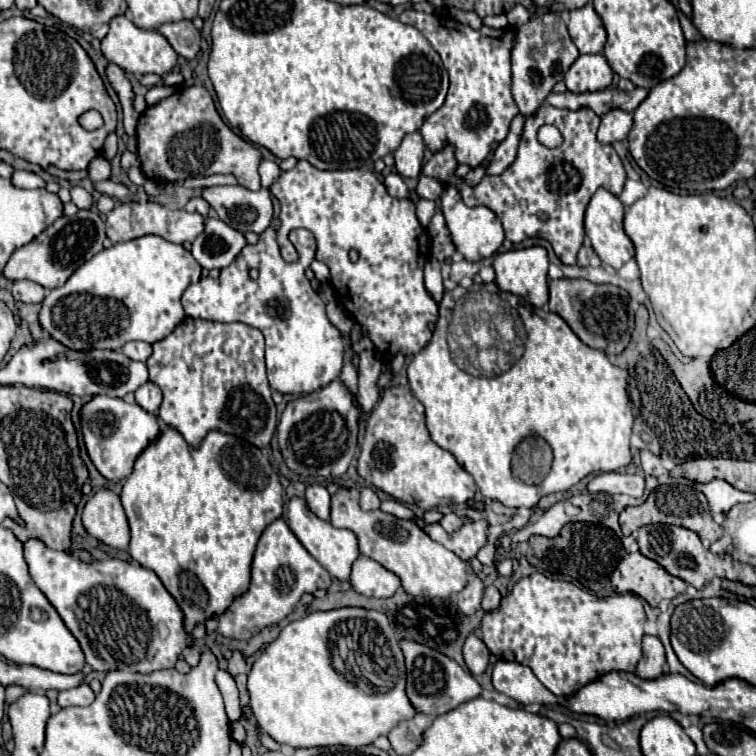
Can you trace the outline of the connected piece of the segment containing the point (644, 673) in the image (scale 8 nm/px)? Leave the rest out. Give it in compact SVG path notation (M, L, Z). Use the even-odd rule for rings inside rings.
M644 636L642 650L644 650L644 654L636 666L636 674L644 680L660 678L660 674L664 672L664 664L666 664L666 654L664 654L662 642L656 636Z

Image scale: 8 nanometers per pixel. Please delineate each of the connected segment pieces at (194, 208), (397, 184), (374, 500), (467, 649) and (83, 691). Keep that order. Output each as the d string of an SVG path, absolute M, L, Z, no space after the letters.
M192 198L188 204L186 204L186 212L198 212L202 216L208 214L208 208L210 204L204 200L204 198Z
M392 172L392 174L388 174L388 176L386 176L384 186L386 186L388 194L390 194L390 196L394 196L394 198L408 198L408 186L404 184L402 176L398 176L396 172Z
M362 488L360 490L360 506L364 510L376 510L380 506L380 498L372 488Z
M470 634L464 644L464 662L468 670L476 676L484 674L488 668L488 656L490 656L490 650L484 646L484 642L478 636Z
M82 684L78 688L70 688L58 694L58 704L62 708L66 706L88 706L94 702L94 692L90 690L88 684Z

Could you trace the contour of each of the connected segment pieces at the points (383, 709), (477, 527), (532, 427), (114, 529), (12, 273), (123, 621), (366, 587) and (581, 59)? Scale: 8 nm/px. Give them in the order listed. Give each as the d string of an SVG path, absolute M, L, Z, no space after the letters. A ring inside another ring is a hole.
M312 612L302 620L290 622L280 630L278 638L270 642L258 656L258 660L252 664L252 670L248 674L248 694L252 714L258 720L258 726L280 744L288 744L294 748L314 748L334 744L364 746L372 744L380 734L388 734L400 722L416 714L404 692L404 676L400 676L398 682L394 682L394 688L390 688L384 694L378 692L366 694L362 688L358 688L354 682L346 680L342 674L334 670L328 650L328 634L336 624L332 614L334 612Z
M474 520L464 524L460 530L446 534L446 530L440 524L426 524L426 534L458 554L462 560L470 560L476 556L476 552L486 546L488 542L488 528L490 524L486 520Z
M486 288L466 290L456 306L452 294L446 292L440 302L440 318L436 322L430 344L418 352L408 366L410 390L426 406L426 426L430 438L440 448L454 454L456 462L476 480L484 498L498 500L504 506L514 508L534 508L542 496L564 492L588 474L616 472L632 462L630 434L634 416L630 410L626 378L628 372L625 369L612 366L604 352L598 352L594 348L590 350L590 346L586 346L558 314L544 312L542 308L534 306L522 306L522 312L518 316L518 312L508 302L508 294L500 290L486 292ZM528 436L542 436L554 452L552 468L544 482L538 486L524 484L522 480L514 478L510 470L514 448Z
M100 490L86 502L82 524L90 536L112 548L124 550L130 542L124 508L112 490Z
M78 210L78 214L74 216L60 216L40 236L36 236L32 242L18 248L10 256L4 268L4 276L10 280L26 278L38 282L46 290L52 290L56 286L62 286L84 262L88 262L94 254L98 254L104 248L102 246L104 238L106 238L106 230L100 214L92 210Z
M28 540L24 544L24 558L34 584L42 590L42 594L64 620L66 628L74 634L92 670L104 674L112 670L150 674L156 670L174 668L178 656L188 646L188 634L184 632L184 616L176 600L168 594L168 590L162 586L160 578L152 570L140 564L114 558L82 562L78 558L72 558L68 552L56 552L46 548L40 540Z
M360 556L352 564L350 586L362 596L388 598L400 588L400 580L384 566L380 566L376 560L368 556Z
M582 54L570 66L564 76L564 82L570 92L596 92L610 86L614 78L612 68L608 66L602 54Z

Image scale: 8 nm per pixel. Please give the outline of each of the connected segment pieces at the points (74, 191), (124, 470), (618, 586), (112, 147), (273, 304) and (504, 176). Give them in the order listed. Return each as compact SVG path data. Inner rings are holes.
M74 186L70 188L70 194L72 194L72 202L78 206L78 208L90 208L92 206L92 196L80 188L80 186Z
M94 396L82 408L82 434L88 456L94 462L96 470L104 478L118 482L132 474L136 458L146 450L148 444L152 444L158 438L160 426L156 416L140 408L138 404L126 404L124 400L110 396Z
M640 552L626 554L612 574L614 592L632 592L654 608L662 600L672 600L678 594L684 594L686 588L688 584L684 580L670 576L660 564L642 556Z
M115 132L110 133L105 142L102 149L102 155L108 161L111 161L118 152L118 137Z
M268 228L260 234L260 242L256 246L246 246L238 258L228 266L220 270L220 278L200 278L198 284L188 286L182 294L182 306L186 316L200 318L200 320L212 320L212 322L244 322L254 328L258 328L266 338L266 368L268 368L268 382L274 390L282 394L292 396L304 396L314 390L320 390L328 386L332 380L340 376L340 370L344 366L344 338L340 330L328 320L324 310L324 298L314 292L310 286L310 280L304 276L304 270L310 266L316 254L316 240L314 236L304 230L292 230L290 242L296 242L298 260L296 262L284 262L280 256L280 246L276 240L274 228ZM258 268L260 276L258 280L250 278L250 270Z
M542 104L540 110L526 118L518 156L510 168L498 176L484 176L478 186L466 186L460 178L450 172L450 164L456 164L454 148L446 146L434 154L422 168L422 174L434 176L442 182L456 182L466 206L486 206L504 224L506 238L510 242L522 242L526 238L544 238L552 244L556 256L564 264L576 264L576 254L584 242L584 210L598 188L606 188L620 196L626 170L620 156L608 144L596 140L600 118L590 110L582 108L576 112ZM544 124L552 124L560 130L564 142L556 148L546 148L538 142L536 134Z

